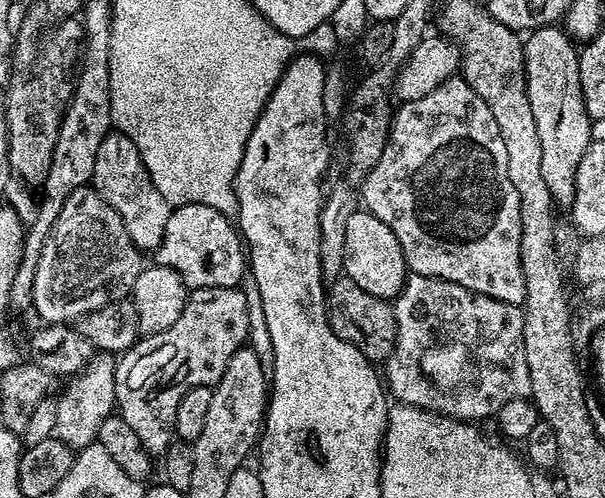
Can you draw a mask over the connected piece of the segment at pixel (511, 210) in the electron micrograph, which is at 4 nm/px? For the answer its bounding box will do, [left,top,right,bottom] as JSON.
[361,78,527,305]

